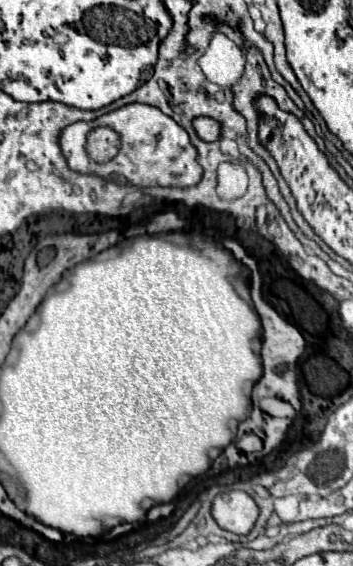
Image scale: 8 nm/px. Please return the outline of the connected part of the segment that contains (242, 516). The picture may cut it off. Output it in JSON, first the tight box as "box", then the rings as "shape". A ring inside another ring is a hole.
{"box":[211,491,259,535],"shape":[[[227,491],[219,493],[211,505],[213,519],[225,531],[235,535],[247,535],[259,515],[255,501],[245,491]]]}

